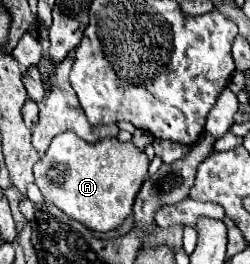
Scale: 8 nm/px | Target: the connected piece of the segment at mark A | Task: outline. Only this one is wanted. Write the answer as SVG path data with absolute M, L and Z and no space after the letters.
M74 132L58 134L52 140L48 152L34 164L34 178L44 200L56 204L64 214L68 214L70 218L78 220L80 224L84 224L94 232L110 232L118 228L132 214L136 192L140 190L140 184L146 180L146 176L148 176L148 156L132 142L120 142L118 138L86 142Z

